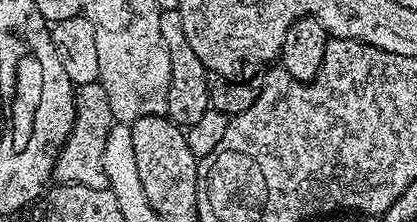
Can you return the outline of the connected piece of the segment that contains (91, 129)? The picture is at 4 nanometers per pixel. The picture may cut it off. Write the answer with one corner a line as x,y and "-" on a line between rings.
94,81
75,86
75,118
73,127
63,144
63,150
55,160
54,180
61,185
84,185
85,187
107,188
107,176
103,160
105,159
105,139
113,124
109,95
105,95
102,83

